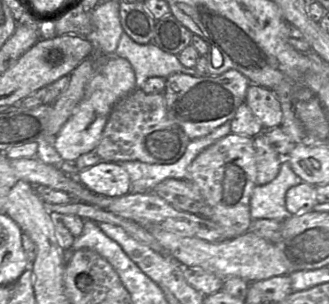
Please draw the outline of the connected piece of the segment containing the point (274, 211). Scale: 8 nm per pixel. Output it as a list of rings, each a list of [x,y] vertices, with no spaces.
[[[283,159],[278,175],[265,185],[256,185],[250,198],[252,220],[275,219],[284,221],[291,214],[286,208],[287,191],[303,180],[295,174],[287,159]]]

